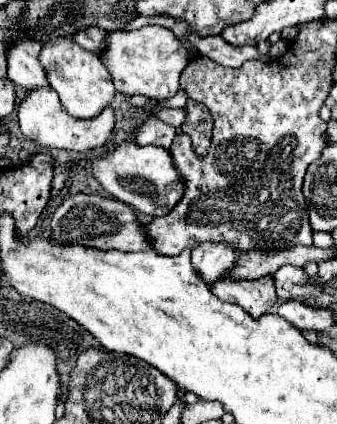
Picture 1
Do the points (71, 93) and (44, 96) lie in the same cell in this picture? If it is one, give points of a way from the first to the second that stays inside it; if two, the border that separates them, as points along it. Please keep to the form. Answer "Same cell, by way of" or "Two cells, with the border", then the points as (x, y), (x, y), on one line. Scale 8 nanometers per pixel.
Two cells, with the border (48, 86), (51, 86), (57, 92), (60, 104), (65, 108), (65, 111), (71, 117), (76, 117), (77, 119), (95, 119), (107, 107), (111, 106)

